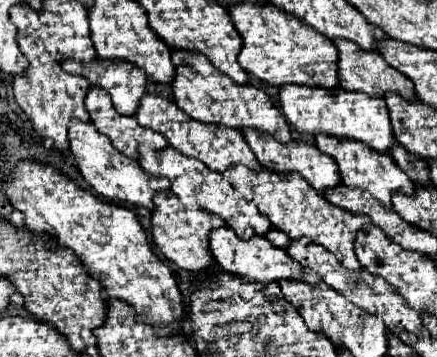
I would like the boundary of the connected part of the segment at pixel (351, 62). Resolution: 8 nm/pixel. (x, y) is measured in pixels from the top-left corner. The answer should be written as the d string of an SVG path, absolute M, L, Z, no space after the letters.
M335 40L335 46L339 50L339 86L349 90L349 92L365 92L365 94L377 94L383 96L385 92L399 92L405 98L415 98L415 90L413 90L413 82L403 76L399 70L395 70L393 66L389 66L385 62L385 58L379 52L369 52L363 50L359 46L355 46L355 42L349 40Z

